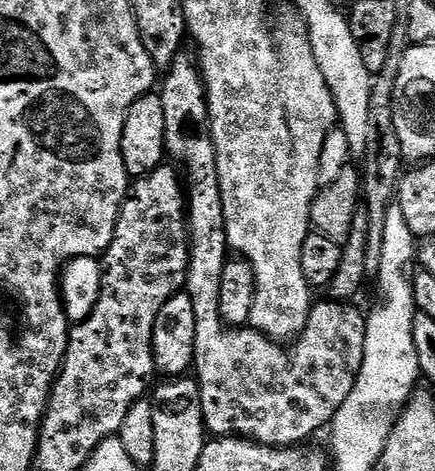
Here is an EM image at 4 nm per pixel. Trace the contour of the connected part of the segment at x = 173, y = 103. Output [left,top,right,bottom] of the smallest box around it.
[159,53,366,447]

